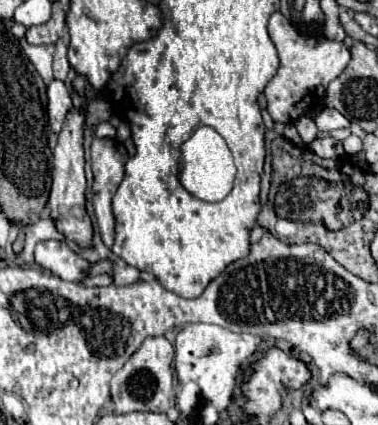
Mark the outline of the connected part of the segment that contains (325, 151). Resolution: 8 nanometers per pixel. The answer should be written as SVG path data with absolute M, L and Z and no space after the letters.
M324 136L324 138L316 138L308 144L308 148L320 156L320 158L342 158L344 156L344 150L342 150L342 142L340 140L334 140L330 136Z

